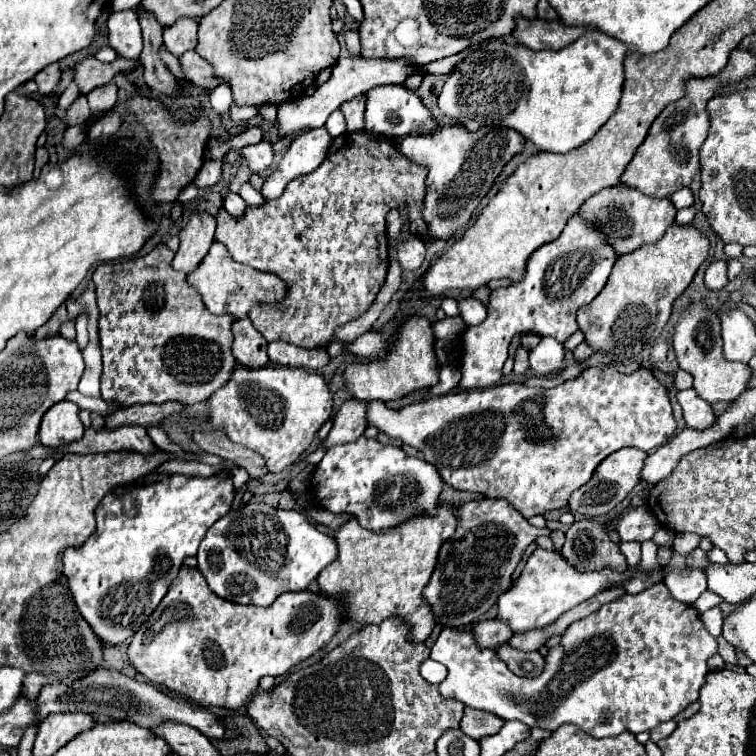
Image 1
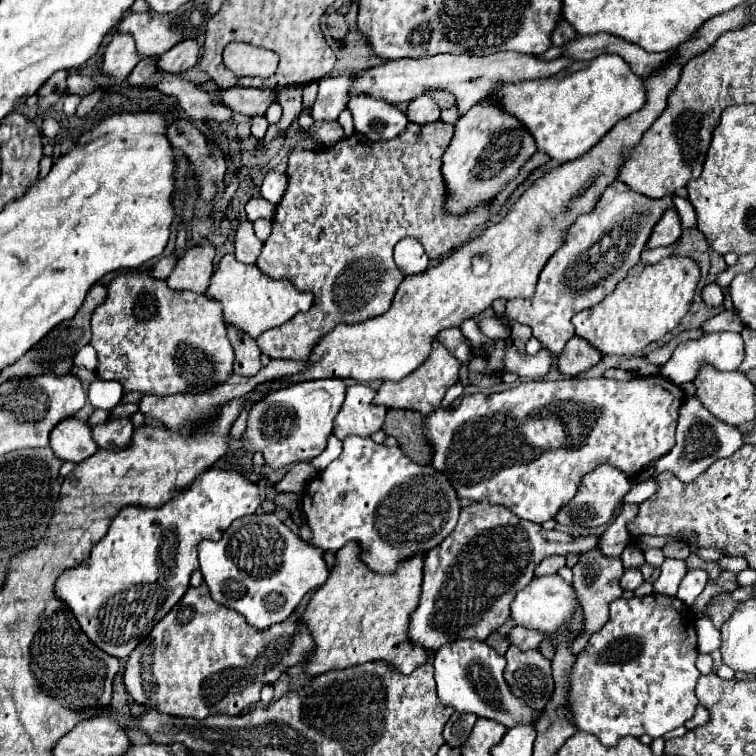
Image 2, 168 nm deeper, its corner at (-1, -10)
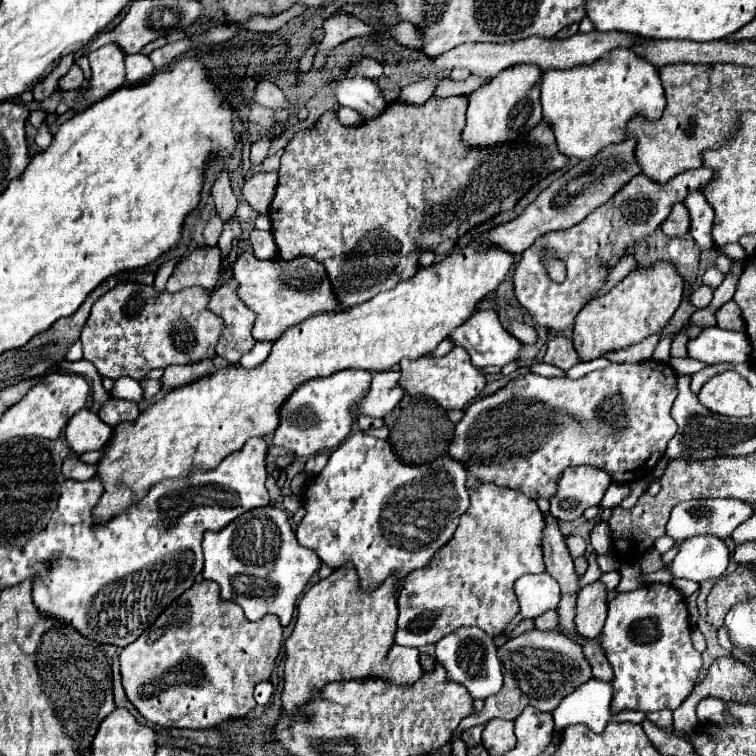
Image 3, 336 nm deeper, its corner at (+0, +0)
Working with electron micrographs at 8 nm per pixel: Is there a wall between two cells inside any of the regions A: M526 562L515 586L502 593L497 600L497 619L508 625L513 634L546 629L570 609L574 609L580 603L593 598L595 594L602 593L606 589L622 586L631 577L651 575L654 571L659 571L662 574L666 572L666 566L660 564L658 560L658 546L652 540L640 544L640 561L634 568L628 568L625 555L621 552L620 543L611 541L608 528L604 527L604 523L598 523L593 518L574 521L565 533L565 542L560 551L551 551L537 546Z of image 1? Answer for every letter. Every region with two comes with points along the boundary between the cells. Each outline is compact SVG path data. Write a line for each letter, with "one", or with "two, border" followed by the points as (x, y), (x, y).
A: two, border (560, 551), (570, 564), (582, 570), (603, 567), (612, 567), (616, 570), (627, 568)

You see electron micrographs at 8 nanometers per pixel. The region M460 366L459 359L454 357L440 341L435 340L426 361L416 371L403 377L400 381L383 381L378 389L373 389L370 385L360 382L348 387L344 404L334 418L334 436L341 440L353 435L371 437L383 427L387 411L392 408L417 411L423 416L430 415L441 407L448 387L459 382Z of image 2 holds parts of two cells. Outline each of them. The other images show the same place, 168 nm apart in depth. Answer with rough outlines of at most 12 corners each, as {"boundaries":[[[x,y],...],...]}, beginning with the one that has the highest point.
{"boundaries":[[[440,341],[375,405],[430,415],[459,382],[460,361]],[[348,387],[333,434],[371,437],[383,427],[387,407],[377,389]]]}

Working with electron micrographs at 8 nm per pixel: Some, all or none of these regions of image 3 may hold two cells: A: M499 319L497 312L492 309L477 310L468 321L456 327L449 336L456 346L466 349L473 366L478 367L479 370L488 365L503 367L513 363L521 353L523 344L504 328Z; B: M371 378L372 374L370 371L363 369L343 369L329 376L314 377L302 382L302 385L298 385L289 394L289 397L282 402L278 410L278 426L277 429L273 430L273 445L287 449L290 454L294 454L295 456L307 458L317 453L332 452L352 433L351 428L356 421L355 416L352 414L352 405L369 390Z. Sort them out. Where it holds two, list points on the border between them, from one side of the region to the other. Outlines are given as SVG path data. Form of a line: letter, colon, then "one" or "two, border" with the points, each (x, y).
A: one
B: one

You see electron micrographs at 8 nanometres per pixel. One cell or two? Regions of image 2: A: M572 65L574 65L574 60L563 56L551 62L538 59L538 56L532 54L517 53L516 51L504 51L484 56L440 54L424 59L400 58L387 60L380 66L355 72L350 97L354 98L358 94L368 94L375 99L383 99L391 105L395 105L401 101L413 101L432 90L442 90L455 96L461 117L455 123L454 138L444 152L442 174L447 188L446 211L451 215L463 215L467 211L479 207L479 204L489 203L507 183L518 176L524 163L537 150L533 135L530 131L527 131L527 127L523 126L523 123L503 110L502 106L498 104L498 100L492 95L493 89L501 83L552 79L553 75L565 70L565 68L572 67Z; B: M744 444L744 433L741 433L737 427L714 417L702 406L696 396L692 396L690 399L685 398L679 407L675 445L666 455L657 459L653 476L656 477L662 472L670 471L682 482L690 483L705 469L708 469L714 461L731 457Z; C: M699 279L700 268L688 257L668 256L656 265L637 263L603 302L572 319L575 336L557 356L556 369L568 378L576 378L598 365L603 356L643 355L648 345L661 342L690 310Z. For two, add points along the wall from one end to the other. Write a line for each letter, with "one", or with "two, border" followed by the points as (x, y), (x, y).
A: two, border (491, 95), (484, 96), (461, 115)
B: one
C: two, border (575, 336), (585, 338), (603, 355)

